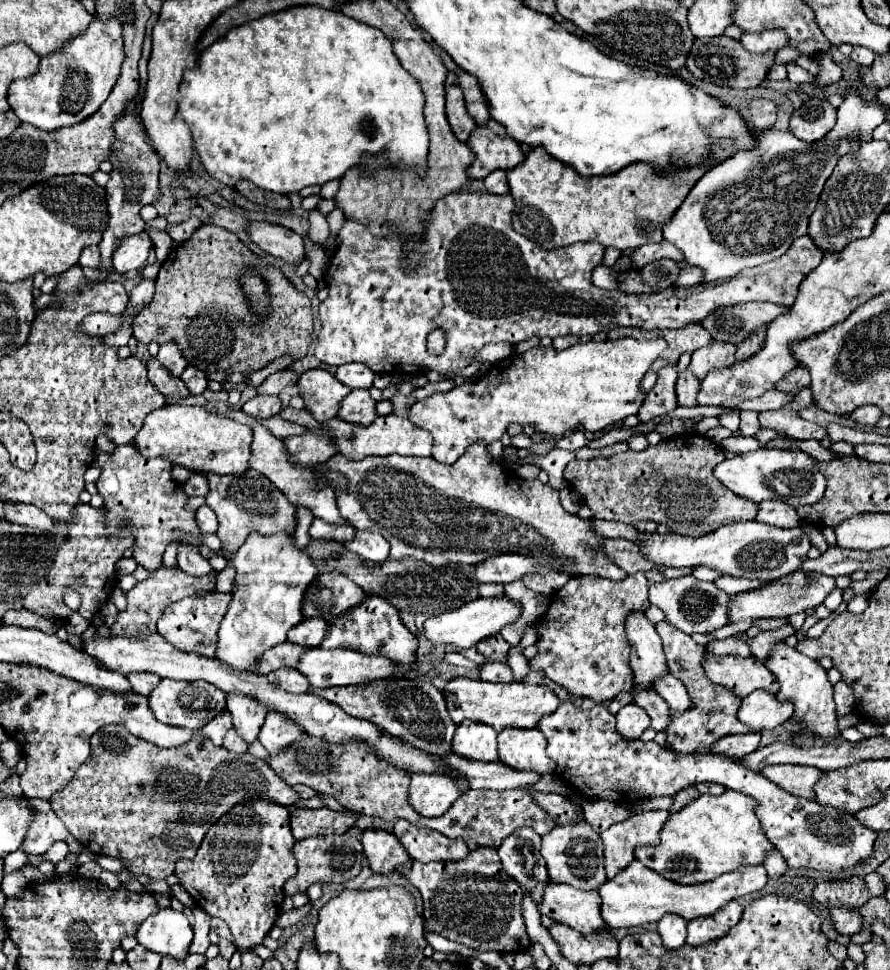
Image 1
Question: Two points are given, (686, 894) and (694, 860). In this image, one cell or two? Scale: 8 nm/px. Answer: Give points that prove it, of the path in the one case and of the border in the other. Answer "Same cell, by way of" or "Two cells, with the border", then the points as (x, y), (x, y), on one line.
Two cells, with the border (636, 860), (641, 861), (648, 869), (680, 885), (706, 884), (708, 881), (717, 879), (720, 875), (737, 871), (741, 866), (763, 865)

